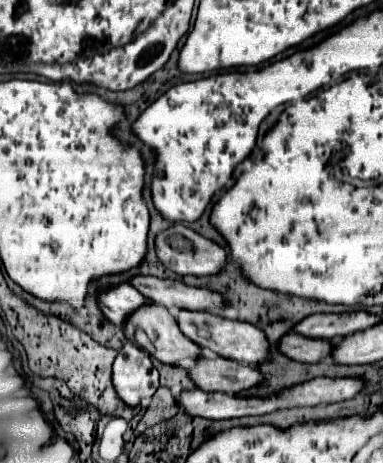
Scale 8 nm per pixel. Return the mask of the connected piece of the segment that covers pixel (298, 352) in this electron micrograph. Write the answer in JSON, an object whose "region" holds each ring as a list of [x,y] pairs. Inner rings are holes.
{"region":[[[286,334],[278,342],[278,352],[296,362],[320,362],[330,354],[330,342],[312,340],[300,334]]]}

